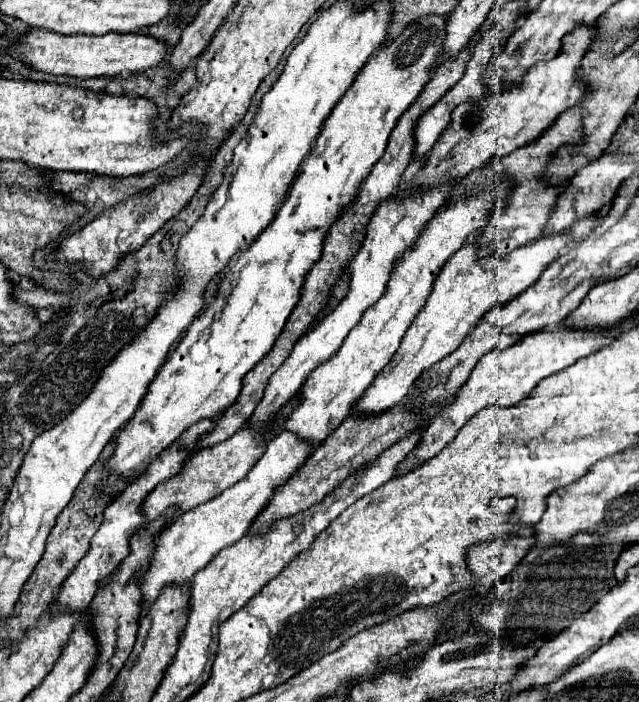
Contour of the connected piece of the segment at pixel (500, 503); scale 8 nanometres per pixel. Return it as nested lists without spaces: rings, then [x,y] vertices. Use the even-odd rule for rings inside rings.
[[[494,497],[490,501],[490,506],[492,509],[496,510],[497,512],[502,512],[500,515],[505,515],[506,519],[512,516],[514,513],[514,507],[516,507],[516,498],[515,497]]]

